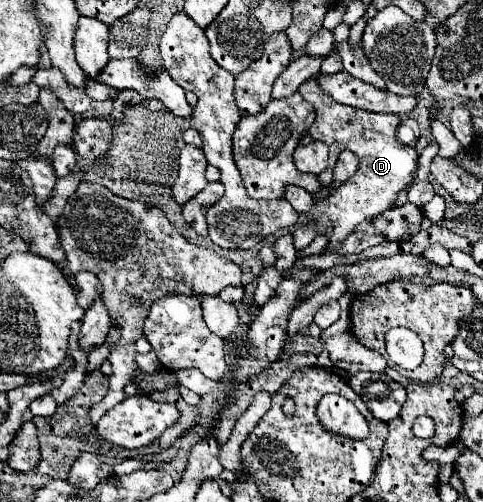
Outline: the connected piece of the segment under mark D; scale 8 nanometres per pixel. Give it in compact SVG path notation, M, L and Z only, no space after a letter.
M309 78L299 86L299 94L315 106L315 122L309 128L309 134L327 144L329 148L329 164L319 174L319 182L323 186L329 186L333 182L333 166L337 162L339 152L351 150L359 156L359 170L343 182L341 186L333 188L327 204L329 204L329 220L333 226L331 240L325 248L325 252L335 252L335 246L341 244L361 222L377 218L381 212L389 210L395 206L395 198L399 198L399 192L405 190L413 182L413 174L417 170L417 158L419 152L413 146L399 144L395 140L395 130L399 126L399 116L397 114L377 114L377 112L367 112L359 110L353 106L343 106L335 102L331 96L327 96L319 84L317 78Z

